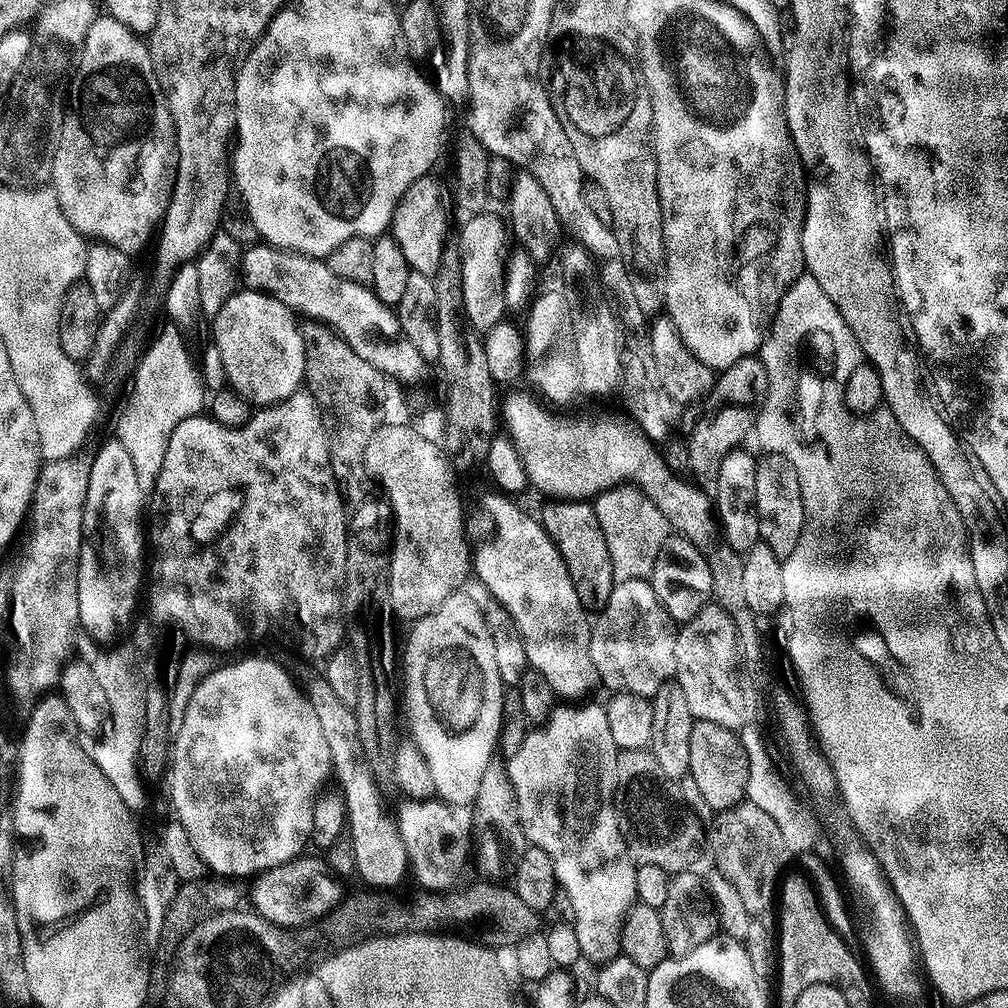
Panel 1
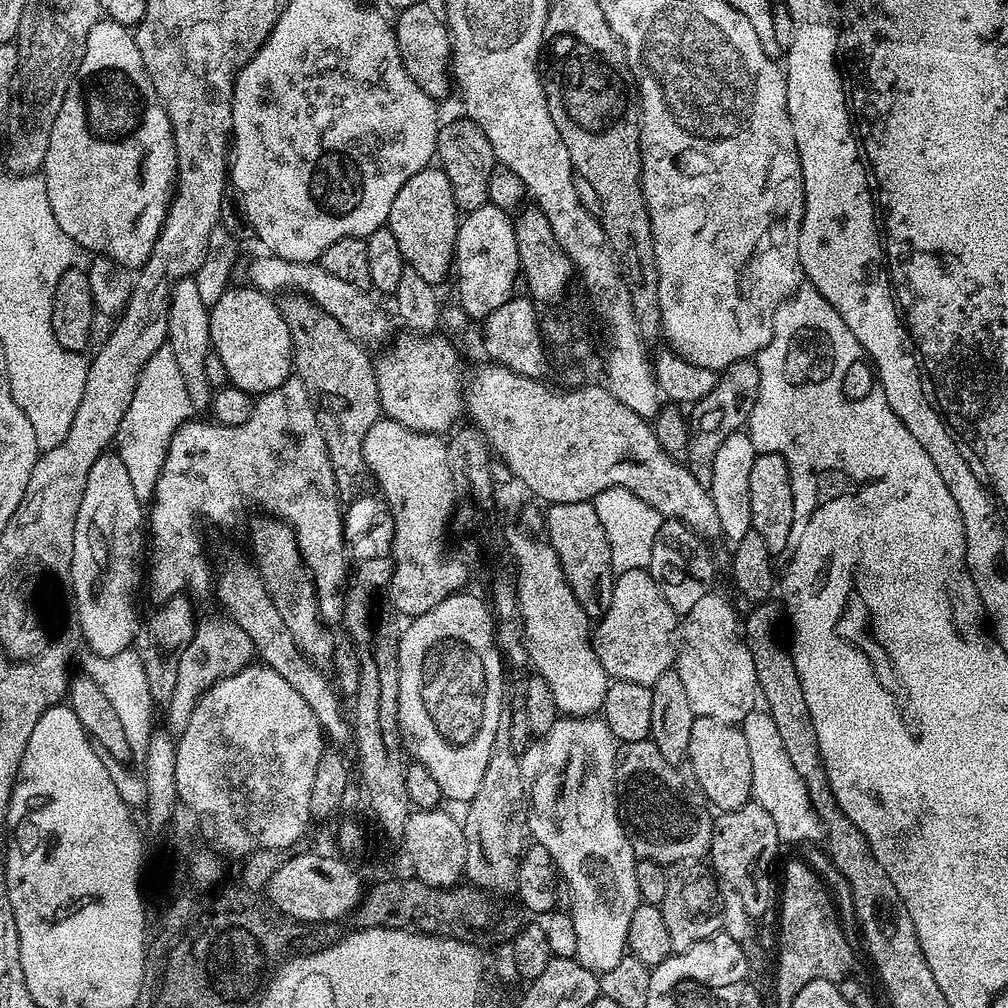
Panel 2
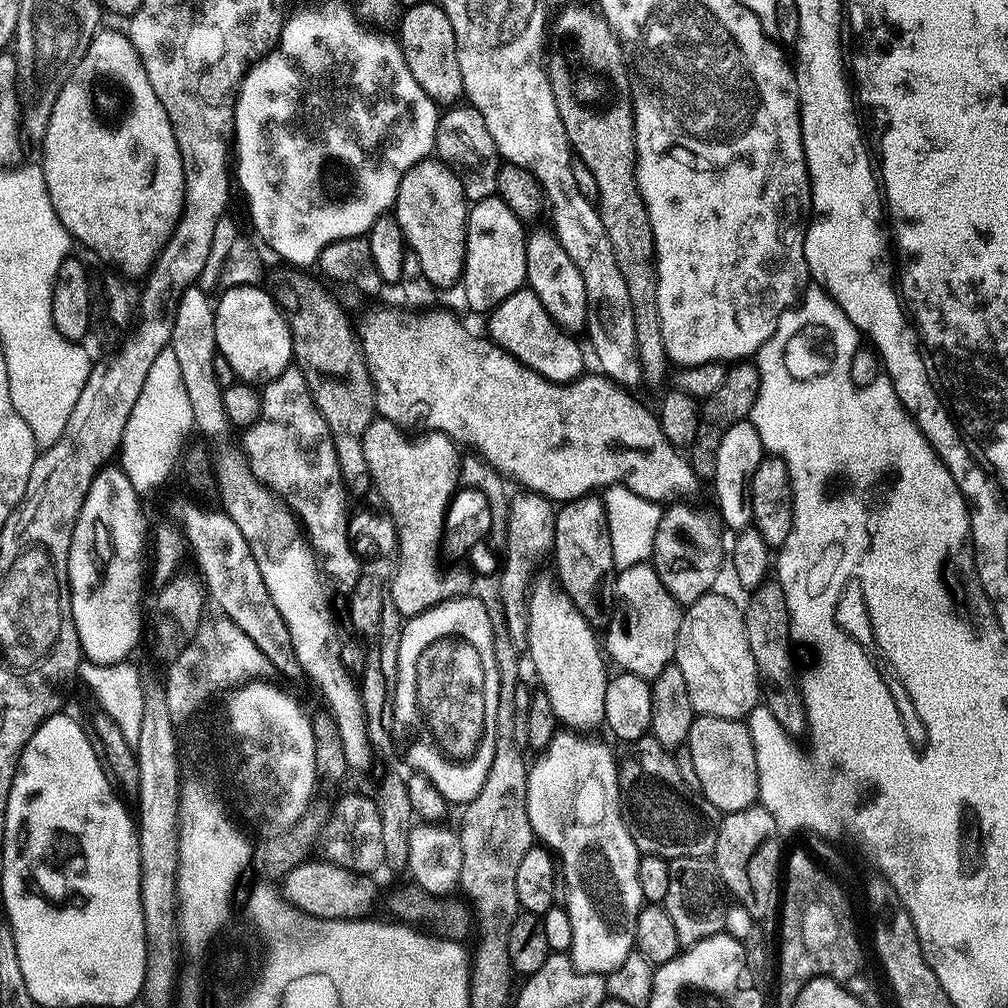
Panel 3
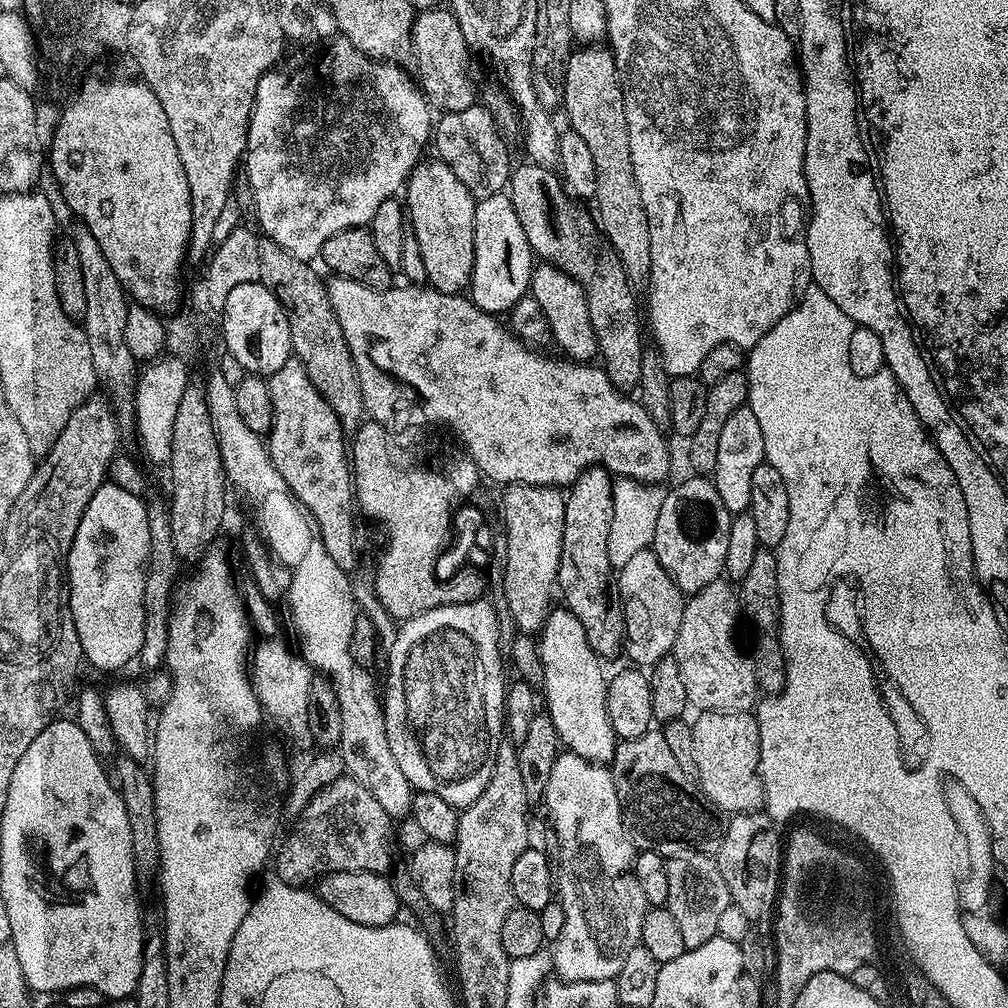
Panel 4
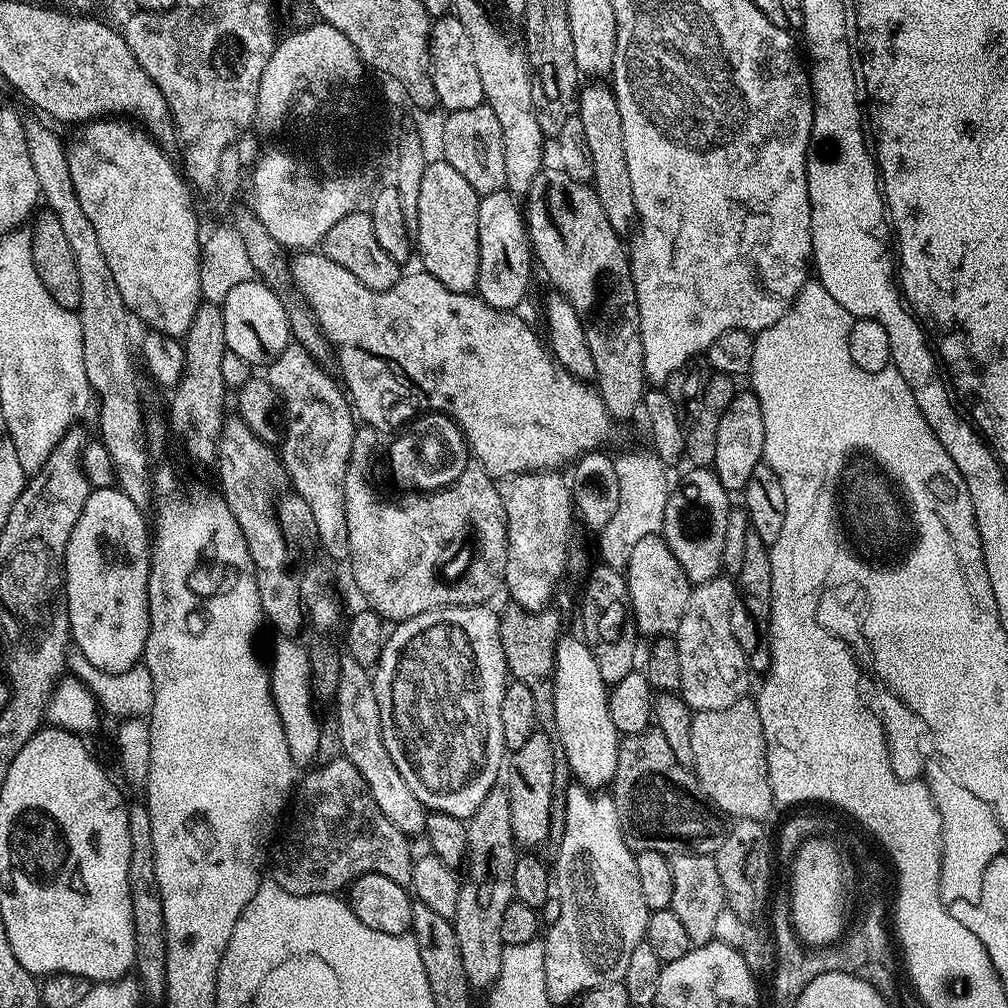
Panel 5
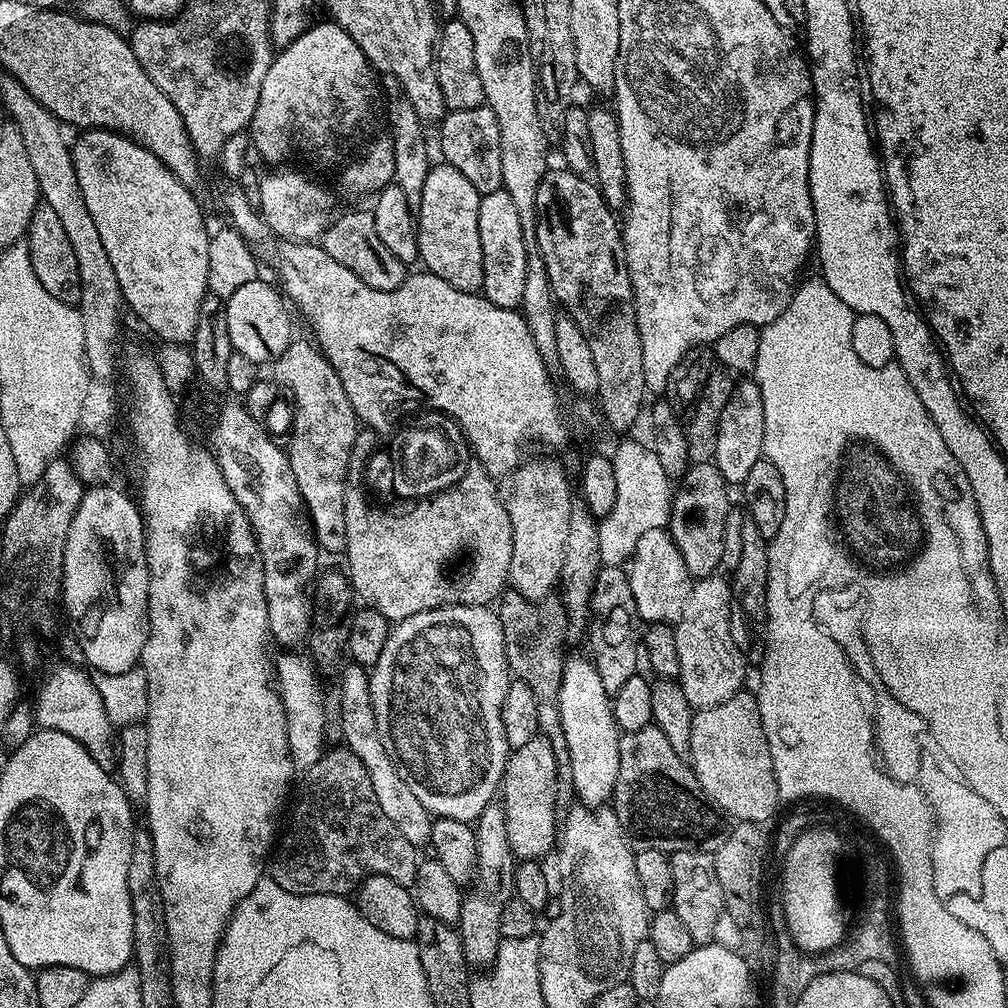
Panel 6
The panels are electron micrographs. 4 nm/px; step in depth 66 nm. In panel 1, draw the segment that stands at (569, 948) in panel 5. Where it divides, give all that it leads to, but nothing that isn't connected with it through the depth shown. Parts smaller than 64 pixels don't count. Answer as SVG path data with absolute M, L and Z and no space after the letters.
M564 702L553 708L548 717L539 726L533 727L529 731L526 742L522 742L522 747L518 749L518 754L514 754L512 760L507 761L506 767L508 777L512 783L512 789L516 795L516 815L518 817L519 827L524 827L524 836L528 839L527 843L534 848L546 850L550 854L550 862L554 862L554 874L556 883L559 887L566 890L567 896L575 909L575 917L571 923L573 929L578 934L578 946L580 947L581 957L588 956L595 962L603 962L612 959L620 952L620 927L624 924L624 915L637 903L636 891L634 890L634 874L636 873L636 861L630 858L626 842L622 838L622 830L618 826L616 817L616 808L612 804L612 793L616 786L614 770L616 769L617 746L614 737L610 734L610 725L606 723L606 710L604 704L584 704L588 702Z

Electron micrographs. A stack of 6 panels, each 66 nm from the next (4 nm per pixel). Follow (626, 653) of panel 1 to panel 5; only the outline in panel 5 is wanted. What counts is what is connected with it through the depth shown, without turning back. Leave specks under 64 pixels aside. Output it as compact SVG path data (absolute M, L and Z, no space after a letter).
M663 535L641 538L630 553L626 569L628 601L632 603L632 619L636 622L637 633L641 637L659 638L672 636L686 614L686 602L690 598L693 585L688 583L682 566L664 541Z

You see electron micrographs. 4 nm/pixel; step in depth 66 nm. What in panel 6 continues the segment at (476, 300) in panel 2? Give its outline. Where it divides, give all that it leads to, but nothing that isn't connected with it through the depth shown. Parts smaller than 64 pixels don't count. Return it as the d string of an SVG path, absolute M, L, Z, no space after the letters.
M503 187L480 197L478 206L478 234L482 238L482 262L484 263L484 287L482 294L494 306L520 308L522 290L526 287L528 273L528 247L522 234L522 218L518 218L518 206Z

